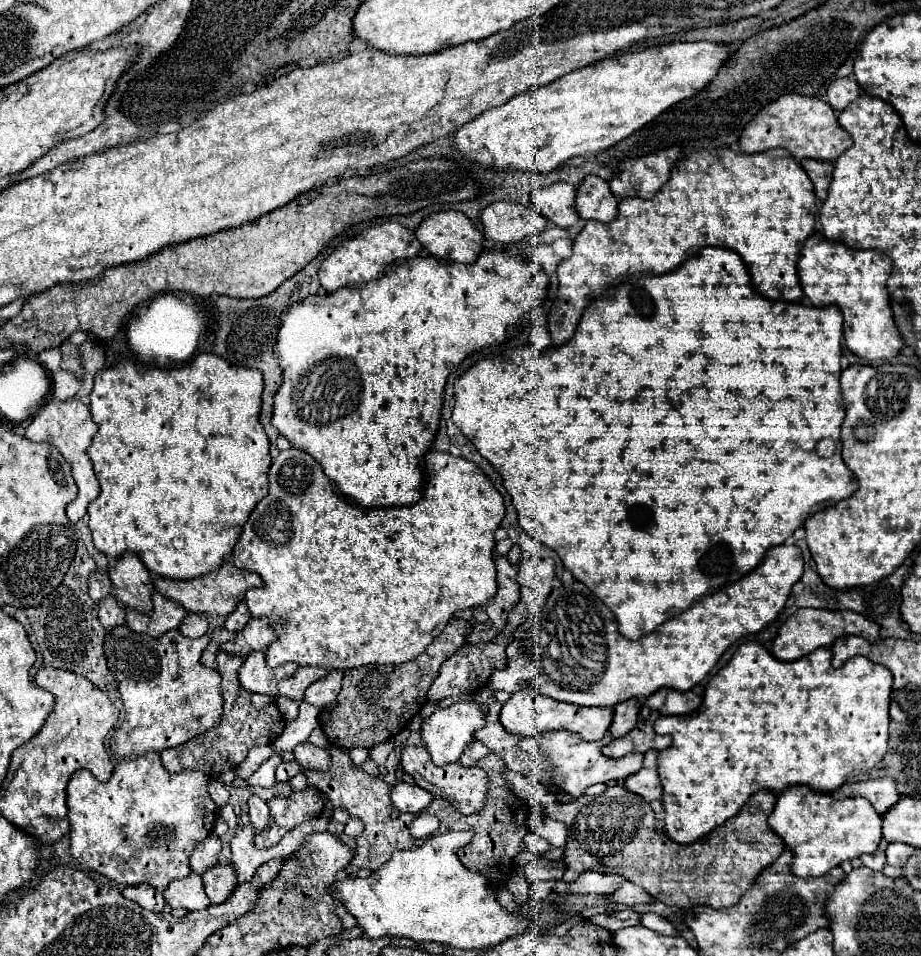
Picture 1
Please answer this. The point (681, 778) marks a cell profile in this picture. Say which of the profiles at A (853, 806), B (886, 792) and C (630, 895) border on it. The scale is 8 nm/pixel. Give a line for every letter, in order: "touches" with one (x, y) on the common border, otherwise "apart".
A: touches (805, 786)
B: touches (839, 786)
C: apart

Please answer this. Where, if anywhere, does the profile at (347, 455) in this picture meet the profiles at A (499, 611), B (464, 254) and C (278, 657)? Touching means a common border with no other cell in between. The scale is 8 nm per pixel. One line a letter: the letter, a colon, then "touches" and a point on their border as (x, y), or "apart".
A: apart
B: touches (451, 260)
C: touches (352, 500)

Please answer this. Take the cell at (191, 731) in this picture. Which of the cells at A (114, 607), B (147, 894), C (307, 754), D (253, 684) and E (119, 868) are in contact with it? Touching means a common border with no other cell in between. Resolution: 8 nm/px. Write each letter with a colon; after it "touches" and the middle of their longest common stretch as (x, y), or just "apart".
A: touches (115, 626)
B: apart
C: apart
D: apart
E: touches (140, 755)

